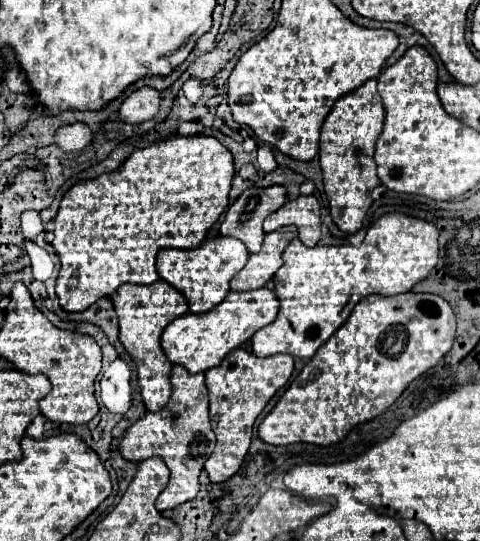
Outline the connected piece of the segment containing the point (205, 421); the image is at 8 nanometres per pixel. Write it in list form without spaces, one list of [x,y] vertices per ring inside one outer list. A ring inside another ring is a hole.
[[[174,366],[170,374],[170,384],[172,384],[172,396],[168,404],[162,410],[146,412],[144,418],[136,420],[130,428],[126,428],[118,444],[118,450],[126,460],[142,462],[150,456],[160,456],[168,464],[170,482],[156,500],[156,508],[160,512],[176,508],[178,504],[196,498],[200,490],[198,476],[204,468],[204,462],[214,452],[216,444],[216,436],[210,428],[208,390],[204,384],[204,374],[190,374],[184,366]]]

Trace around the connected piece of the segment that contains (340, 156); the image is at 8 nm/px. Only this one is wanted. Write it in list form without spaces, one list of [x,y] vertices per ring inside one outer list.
[[[370,78],[360,88],[338,98],[322,124],[320,166],[324,176],[324,192],[330,202],[332,220],[342,232],[354,234],[362,228],[362,220],[372,204],[370,192],[380,184],[374,164],[374,144],[382,132],[384,116],[376,78]]]

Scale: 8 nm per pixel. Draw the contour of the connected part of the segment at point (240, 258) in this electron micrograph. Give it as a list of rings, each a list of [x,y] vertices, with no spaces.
[[[224,236],[206,240],[198,248],[192,248],[192,250],[164,248],[158,252],[158,258],[156,258],[160,278],[172,284],[178,292],[186,296],[190,312],[194,314],[208,312],[224,300],[224,296],[230,292],[228,284],[232,276],[244,268],[246,260],[248,260],[248,250],[244,248],[244,242],[236,238],[224,238]]]

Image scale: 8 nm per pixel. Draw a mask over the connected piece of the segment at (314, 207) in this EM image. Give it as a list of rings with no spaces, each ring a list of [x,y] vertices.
[[[298,196],[296,200],[288,200],[282,208],[278,208],[276,212],[272,212],[264,220],[264,232],[272,232],[272,230],[278,230],[278,228],[288,226],[288,224],[294,224],[298,228],[302,244],[316,246],[318,240],[320,240],[320,226],[322,226],[320,224],[320,206],[318,206],[318,200],[314,196]]]

